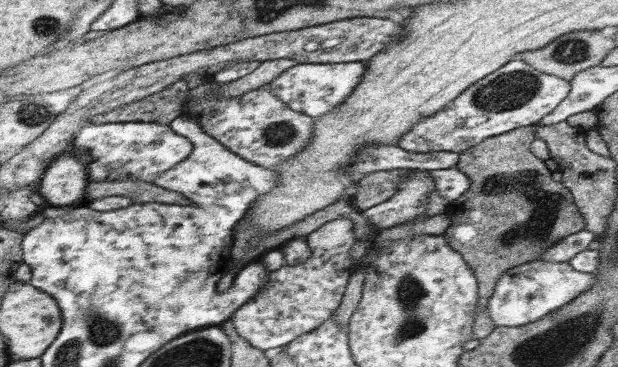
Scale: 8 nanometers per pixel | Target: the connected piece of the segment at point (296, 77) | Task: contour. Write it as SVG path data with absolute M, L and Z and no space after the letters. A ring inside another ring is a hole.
M340 62L340 63L297 63L297 66L285 70L281 76L275 78L267 85L273 93L284 103L303 114L314 118L326 116L333 109L341 108L348 102L349 96L356 92L361 80L368 72L368 62Z

